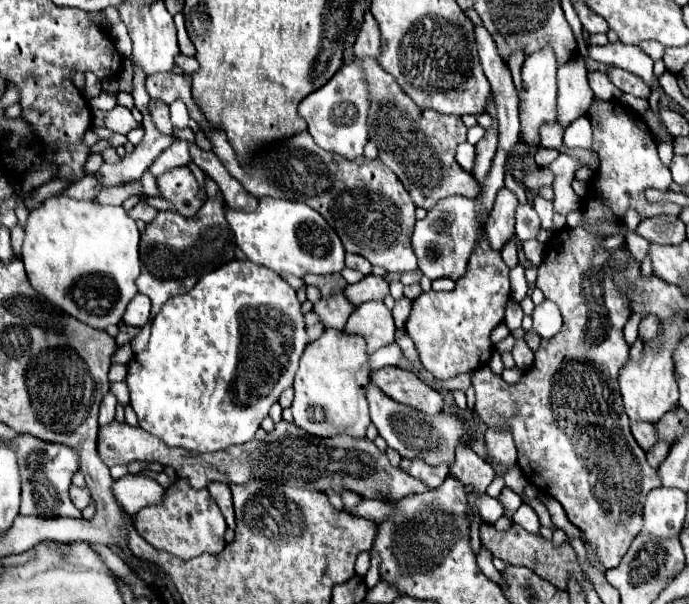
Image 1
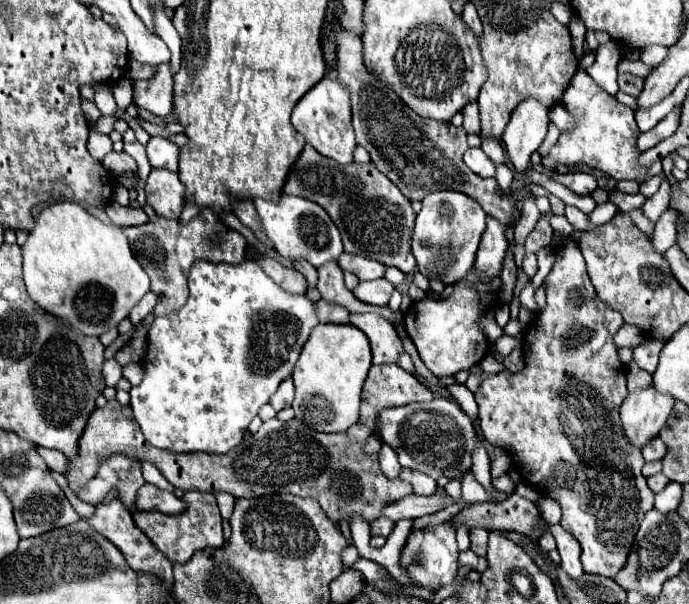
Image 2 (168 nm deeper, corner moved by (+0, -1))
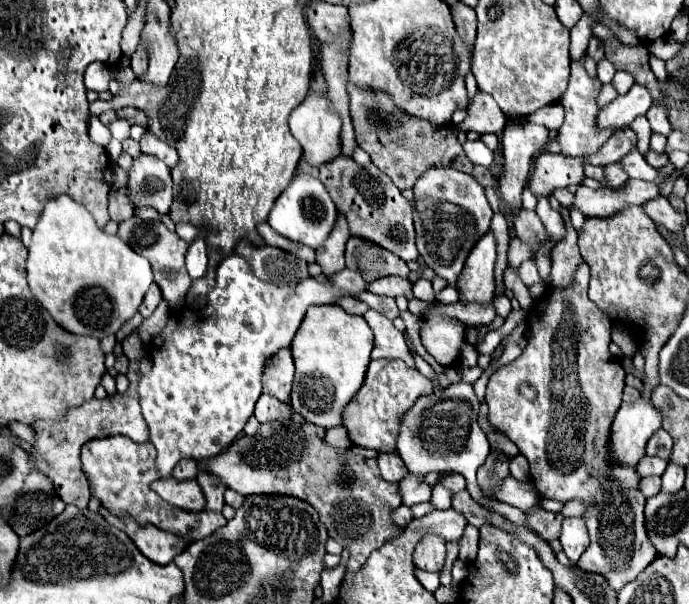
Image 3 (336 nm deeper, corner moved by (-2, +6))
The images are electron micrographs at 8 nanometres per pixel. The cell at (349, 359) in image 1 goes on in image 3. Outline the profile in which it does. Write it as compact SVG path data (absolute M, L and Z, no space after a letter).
M336 304L310 308L290 348L296 364L290 406L316 426L342 426L342 412L364 382L374 348L372 340L372 330L362 316L352 316Z

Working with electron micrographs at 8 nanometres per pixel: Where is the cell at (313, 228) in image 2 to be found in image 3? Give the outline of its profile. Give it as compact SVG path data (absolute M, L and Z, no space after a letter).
M296 176L290 182L290 186L276 200L276 204L268 216L268 224L284 238L290 238L292 242L300 242L300 244L306 244L316 250L330 236L330 232L336 224L336 216L338 216L336 206L332 202L330 194L326 192L324 184L320 184L320 180L312 180L312 176Z

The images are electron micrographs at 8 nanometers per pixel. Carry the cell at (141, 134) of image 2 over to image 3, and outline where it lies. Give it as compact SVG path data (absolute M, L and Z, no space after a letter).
M92 62L92 64L86 68L84 84L86 84L88 90L94 90L94 92L106 92L110 80L112 80L110 70L108 70L102 62Z

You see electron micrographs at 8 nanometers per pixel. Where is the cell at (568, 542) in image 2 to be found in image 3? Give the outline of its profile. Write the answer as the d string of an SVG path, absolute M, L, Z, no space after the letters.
M566 518L562 522L560 542L562 542L562 548L564 548L566 556L568 556L568 560L572 564L576 564L580 554L588 546L588 532L584 528L584 520L582 518Z

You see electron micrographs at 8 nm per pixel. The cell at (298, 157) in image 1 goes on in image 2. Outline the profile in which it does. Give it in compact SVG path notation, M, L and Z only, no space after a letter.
M306 145L298 161L294 163L282 193L300 195L322 205L336 223L346 253L366 255L374 261L386 263L388 267L398 267L404 273L414 271L416 259L410 251L410 235L414 229L416 213L412 211L410 201L400 193L400 189L386 175L382 175L374 167L374 163L348 163L340 167L334 159L322 157L314 147Z

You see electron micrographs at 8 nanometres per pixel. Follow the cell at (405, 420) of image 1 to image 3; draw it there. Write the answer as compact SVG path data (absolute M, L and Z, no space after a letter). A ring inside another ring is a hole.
M452 384L448 388L436 388L428 396L420 396L414 406L402 416L396 450L404 460L408 472L412 474L428 474L428 472L458 472L466 478L466 490L472 498L484 504L484 496L476 484L476 470L486 462L490 454L490 444L486 434L478 426L478 408L480 402L474 396L472 384ZM432 408L434 408L434 424L432 424Z

